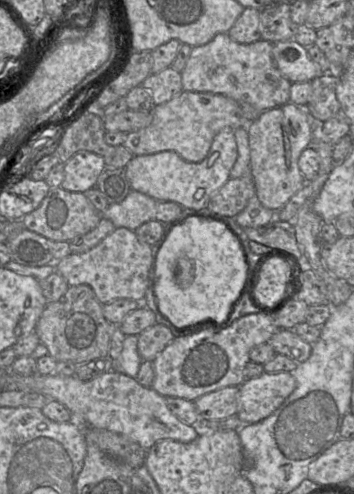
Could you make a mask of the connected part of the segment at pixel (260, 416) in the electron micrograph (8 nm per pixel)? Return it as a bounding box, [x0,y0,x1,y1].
[236,372,295,424]

